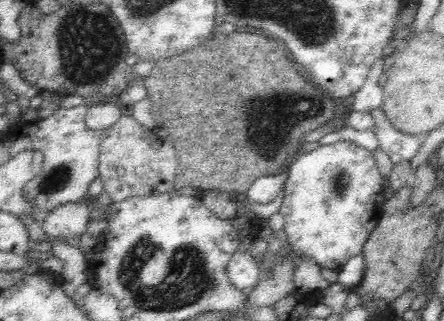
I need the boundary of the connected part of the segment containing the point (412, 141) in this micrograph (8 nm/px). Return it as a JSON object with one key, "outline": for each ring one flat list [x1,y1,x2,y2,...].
{"outline":[[380,108,369,110,376,126,378,146,386,152,393,164,409,162,420,148,421,137,397,130]]}

